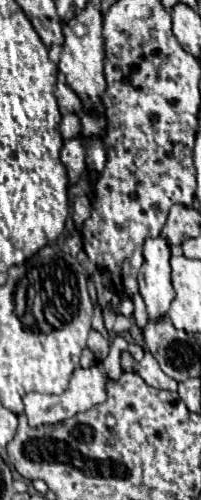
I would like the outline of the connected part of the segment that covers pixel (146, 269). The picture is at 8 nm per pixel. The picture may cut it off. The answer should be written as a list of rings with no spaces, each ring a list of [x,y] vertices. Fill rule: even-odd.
[[[159,236],[155,240],[145,240],[143,256],[145,262],[139,270],[139,292],[145,300],[149,320],[159,322],[167,316],[169,306],[175,298],[169,266],[171,250],[167,248],[163,236]]]

